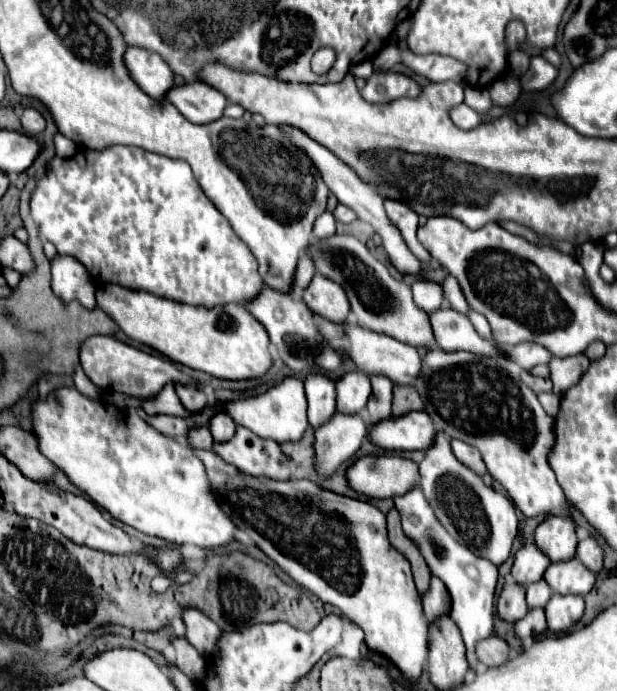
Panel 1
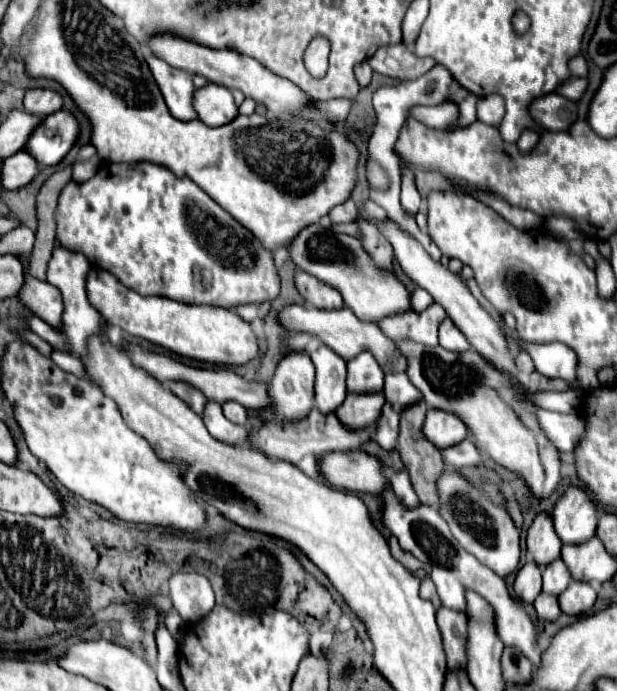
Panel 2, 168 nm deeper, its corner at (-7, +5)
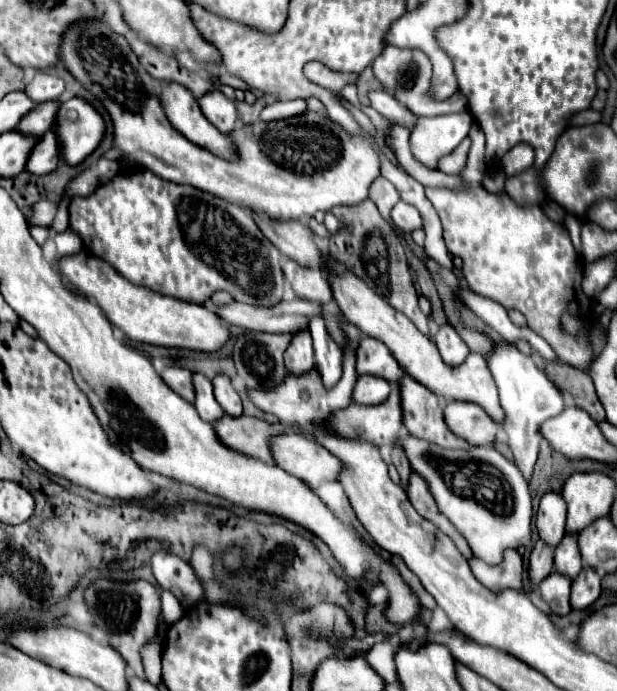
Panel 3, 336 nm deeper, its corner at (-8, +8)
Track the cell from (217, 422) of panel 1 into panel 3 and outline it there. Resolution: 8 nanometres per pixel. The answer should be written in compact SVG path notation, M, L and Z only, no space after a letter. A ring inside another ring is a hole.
M217 375L213 379L213 389L215 389L215 399L219 401L219 405L223 407L223 411L231 417L241 417L243 415L243 407L241 407L241 397L239 393L233 389L231 381L225 375Z

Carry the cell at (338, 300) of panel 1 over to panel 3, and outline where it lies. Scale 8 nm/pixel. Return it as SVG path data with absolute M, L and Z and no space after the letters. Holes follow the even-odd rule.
M291 261L283 265L283 273L299 299L307 299L313 303L333 303L333 289L323 273L307 271Z

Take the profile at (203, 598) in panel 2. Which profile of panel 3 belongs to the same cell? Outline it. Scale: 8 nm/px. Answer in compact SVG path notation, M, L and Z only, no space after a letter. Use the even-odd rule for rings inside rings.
M157 551L151 557L151 569L159 585L167 591L171 591L179 601L197 603L205 599L203 585L199 583L195 571L177 555Z

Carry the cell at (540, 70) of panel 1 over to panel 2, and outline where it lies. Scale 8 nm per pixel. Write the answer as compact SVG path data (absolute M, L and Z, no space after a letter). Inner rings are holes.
M574 78L574 80L564 82L564 84L558 88L558 92L560 92L562 96L570 98L572 102L578 102L578 100L582 98L586 86L588 86L588 80L586 80L586 78Z

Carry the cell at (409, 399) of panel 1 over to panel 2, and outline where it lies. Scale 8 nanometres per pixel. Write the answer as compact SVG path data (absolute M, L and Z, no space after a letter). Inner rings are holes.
M416 404L400 412L400 440L398 440L398 452L402 456L402 462L408 470L410 482L414 486L414 492L418 494L418 500L426 506L434 506L438 510L438 478L442 476L444 462L440 456L440 450L426 440L422 426L424 426L424 416L426 416L426 404Z

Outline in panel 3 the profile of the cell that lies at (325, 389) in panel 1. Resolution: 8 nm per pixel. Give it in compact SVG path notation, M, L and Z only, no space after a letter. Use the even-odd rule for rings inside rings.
M311 319L309 333L313 337L315 369L321 375L325 389L331 389L337 385L343 373L343 351L335 347L335 343L331 343L331 337L323 327L323 319Z

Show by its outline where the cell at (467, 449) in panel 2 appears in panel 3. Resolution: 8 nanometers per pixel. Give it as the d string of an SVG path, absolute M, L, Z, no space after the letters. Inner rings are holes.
M401 377L397 381L399 397L401 397L401 413L403 425L407 431L419 439L427 439L433 445L443 449L469 449L471 445L459 437L455 437L445 421L443 421L443 401L427 391L421 383L411 377Z

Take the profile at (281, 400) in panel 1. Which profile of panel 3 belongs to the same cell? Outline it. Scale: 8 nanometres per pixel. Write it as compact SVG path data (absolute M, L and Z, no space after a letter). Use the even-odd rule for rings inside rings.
M303 331L303 335L293 335L291 347L285 351L285 369L293 375L303 375L311 371L313 367L313 347L311 347L311 335L309 331Z

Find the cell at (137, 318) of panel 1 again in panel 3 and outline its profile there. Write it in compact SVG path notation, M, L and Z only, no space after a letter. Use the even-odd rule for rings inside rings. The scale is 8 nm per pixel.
M81 251L71 259L63 259L59 269L81 295L85 295L91 303L97 303L107 319L133 341L213 353L219 351L231 337L229 325L223 323L223 319L207 305L179 301L155 291L151 293L145 287L137 287L123 279L123 275L119 275L109 263L91 255L89 251Z

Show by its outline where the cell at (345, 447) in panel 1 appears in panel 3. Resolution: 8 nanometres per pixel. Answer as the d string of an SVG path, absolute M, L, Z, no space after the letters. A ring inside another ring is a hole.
M363 375L363 379L357 379L357 385L353 389L353 403L357 405L379 405L387 395L391 393L391 383L385 379L375 379L371 375Z

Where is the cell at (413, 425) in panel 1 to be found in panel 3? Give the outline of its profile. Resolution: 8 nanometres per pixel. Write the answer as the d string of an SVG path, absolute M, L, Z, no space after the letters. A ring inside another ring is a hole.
M447 403L445 423L449 431L471 445L491 445L497 425L491 423L487 413L475 403Z

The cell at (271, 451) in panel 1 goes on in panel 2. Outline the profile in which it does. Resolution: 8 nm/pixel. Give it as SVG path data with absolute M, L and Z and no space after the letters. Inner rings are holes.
M206 402L206 410L202 414L204 418L204 424L208 428L208 432L220 440L220 442L226 442L226 444L240 444L240 446L250 446L248 444L248 434L250 430L246 426L238 426L230 420L224 418L222 414L222 406L218 402Z

